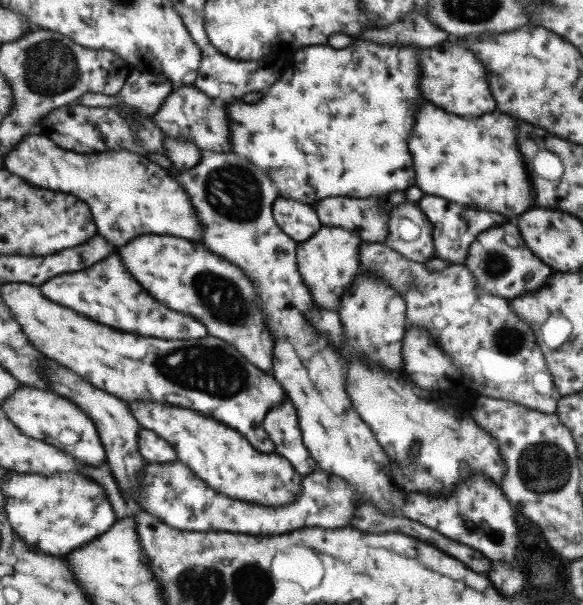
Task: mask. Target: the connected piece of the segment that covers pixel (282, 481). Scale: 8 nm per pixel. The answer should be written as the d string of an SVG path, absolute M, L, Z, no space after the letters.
M136 401L132 409L136 407L136 415L140 415L140 424L146 429L152 429L159 436L167 439L176 448L178 459L192 468L212 489L224 493L232 499L248 501L254 505L264 507L284 507L290 503L296 503L303 491L303 478L301 473L296 471L291 461L276 453L261 452L252 443L248 442L246 436L241 435L237 428L231 428L228 424L216 421L215 417L204 417L194 409L184 407L170 407L170 404L158 403L158 401Z

